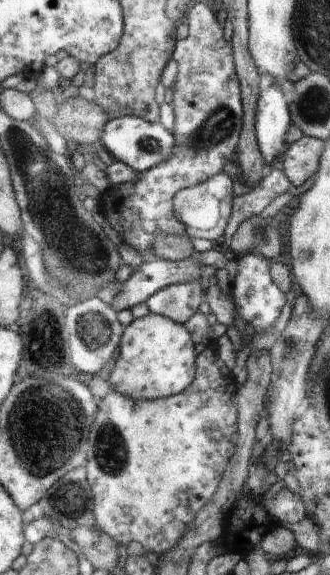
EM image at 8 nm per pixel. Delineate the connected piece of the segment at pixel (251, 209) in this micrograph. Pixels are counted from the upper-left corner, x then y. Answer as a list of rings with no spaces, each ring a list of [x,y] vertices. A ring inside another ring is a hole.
[[[275,164],[272,171],[260,180],[255,187],[251,187],[244,194],[234,196],[233,212],[224,233],[224,243],[227,246],[232,235],[245,219],[260,214],[271,201],[289,191],[292,186],[279,164]]]

